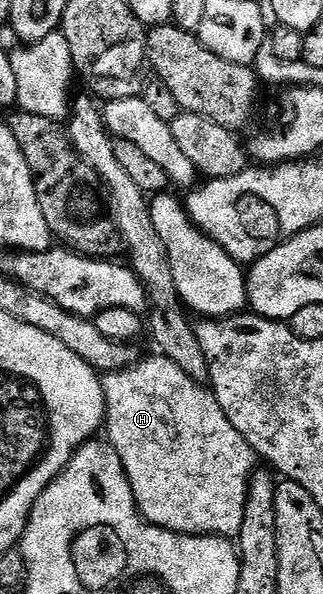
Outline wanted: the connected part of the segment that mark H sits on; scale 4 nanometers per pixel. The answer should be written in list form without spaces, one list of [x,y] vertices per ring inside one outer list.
[[[154,356],[127,370],[110,370],[101,379],[105,397],[105,425],[109,445],[115,448],[125,469],[131,492],[142,518],[152,526],[162,526],[177,534],[211,534],[236,539],[243,528],[249,476],[255,469],[253,449],[235,432],[231,420],[219,408],[212,389],[191,380],[171,360]]]

